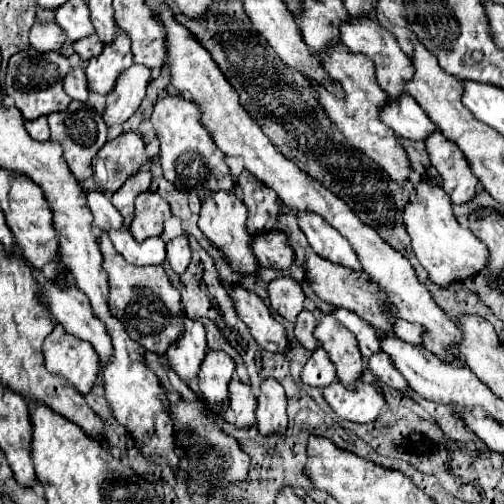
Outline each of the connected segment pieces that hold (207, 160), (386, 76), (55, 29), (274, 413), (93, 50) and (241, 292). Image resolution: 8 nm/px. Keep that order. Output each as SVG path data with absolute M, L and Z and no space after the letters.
M169 95L169 97L157 99L153 103L151 123L155 127L159 147L161 147L159 161L163 167L163 175L165 175L165 179L169 179L171 183L175 183L181 189L189 189L195 185L203 185L203 189L211 189L211 191L233 189L235 183L233 183L229 167L225 163L225 155L223 155L223 151L217 149L213 139L207 135L205 127L201 127L199 113L201 111L199 111L197 103L177 97L177 95Z
M359 15L359 17L349 17L349 21L341 23L339 27L339 37L343 41L343 45L351 51L351 53L363 53L367 55L373 65L375 65L375 77L379 87L389 95L389 97L399 97L405 89L403 89L403 81L409 81L413 75L413 67L409 57L401 51L401 47L397 45L397 41L393 39L393 35L389 35L389 31L385 31L383 27L377 27L377 21L367 15Z
M35 23L31 27L29 41L35 51L47 53L47 51L59 51L61 45L65 43L65 35L57 23Z
M265 379L259 387L257 397L257 429L261 437L285 435L287 431L287 413L285 413L285 391L275 379Z
M89 35L85 39L79 39L73 43L73 51L79 53L83 59L91 59L93 55L99 55L103 49L103 43L97 35Z
M231 285L229 297L233 301L235 313L251 329L251 335L255 337L259 347L277 353L283 353L287 349L287 337L283 325L269 315L269 309L265 307L259 295L241 285Z

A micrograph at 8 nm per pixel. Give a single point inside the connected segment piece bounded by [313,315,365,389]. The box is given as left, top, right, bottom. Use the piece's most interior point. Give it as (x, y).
(334, 338)

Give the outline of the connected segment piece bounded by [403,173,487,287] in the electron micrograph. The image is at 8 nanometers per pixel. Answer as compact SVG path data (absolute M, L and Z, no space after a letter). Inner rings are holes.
M429 173L415 185L415 197L403 207L403 225L411 239L413 255L437 285L445 287L451 281L463 281L487 263L487 247L457 223L445 191L431 181Z

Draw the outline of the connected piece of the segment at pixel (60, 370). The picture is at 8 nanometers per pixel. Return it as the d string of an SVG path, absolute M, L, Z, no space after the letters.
M59 323L45 339L43 353L47 371L69 381L81 395L87 395L99 379L99 355L93 345L65 333Z

